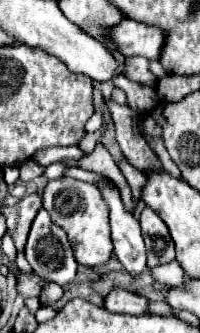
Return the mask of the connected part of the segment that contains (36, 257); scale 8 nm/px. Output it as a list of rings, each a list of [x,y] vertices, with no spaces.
[[[45,209],[37,213],[31,225],[25,257],[33,271],[45,281],[67,285],[75,279],[77,261],[73,257],[73,249],[67,241],[65,231],[51,221]]]

